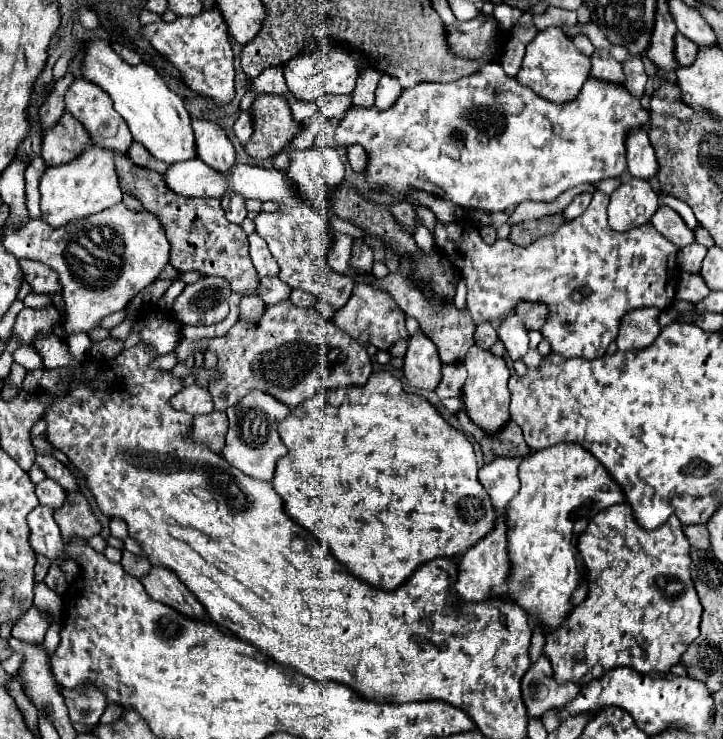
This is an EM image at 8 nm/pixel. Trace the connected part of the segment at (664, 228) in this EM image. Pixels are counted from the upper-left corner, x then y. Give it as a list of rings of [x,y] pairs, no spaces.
[[[660,206],[658,210],[656,210],[656,214],[652,216],[652,226],[666,238],[666,240],[670,240],[674,246],[678,246],[678,248],[684,248],[684,246],[688,246],[688,244],[692,244],[694,242],[694,234],[692,234],[692,230],[682,222],[682,218],[674,212],[674,210],[670,210],[668,206]]]

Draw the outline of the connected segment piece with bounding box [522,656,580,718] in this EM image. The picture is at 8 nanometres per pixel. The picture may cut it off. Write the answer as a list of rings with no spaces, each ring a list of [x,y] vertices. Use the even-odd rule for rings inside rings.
[[[540,656],[522,678],[522,698],[528,708],[528,716],[540,718],[546,710],[562,708],[568,698],[578,696],[580,688],[576,684],[558,684],[550,660]]]

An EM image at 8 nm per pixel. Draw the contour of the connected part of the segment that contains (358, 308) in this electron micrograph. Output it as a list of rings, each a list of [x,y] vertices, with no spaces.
[[[364,283],[355,284],[350,300],[332,318],[332,322],[340,330],[346,330],[346,334],[350,334],[356,342],[374,344],[378,350],[390,350],[392,344],[410,336],[406,332],[404,320],[406,320],[406,314],[398,308],[398,304],[390,298],[390,294]]]

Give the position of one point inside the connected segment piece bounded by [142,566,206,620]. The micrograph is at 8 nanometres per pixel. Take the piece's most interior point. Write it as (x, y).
(162, 585)

